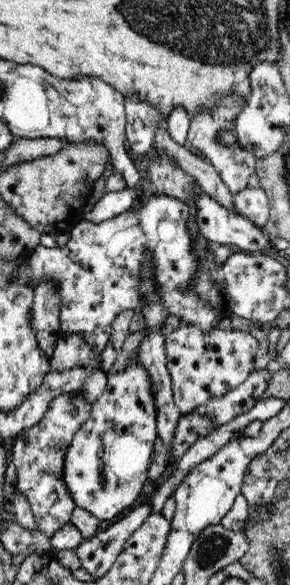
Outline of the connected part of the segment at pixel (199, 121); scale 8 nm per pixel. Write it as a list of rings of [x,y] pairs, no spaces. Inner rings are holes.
[[[235,91],[230,93],[221,93],[216,103],[201,107],[193,116],[191,116],[187,140],[191,146],[199,150],[199,154],[211,163],[219,173],[221,180],[230,191],[241,192],[247,187],[247,181],[256,173],[256,160],[253,153],[250,153],[239,140],[234,143],[223,143],[221,141],[221,132],[234,132],[235,120],[239,113],[246,107],[245,97]]]

